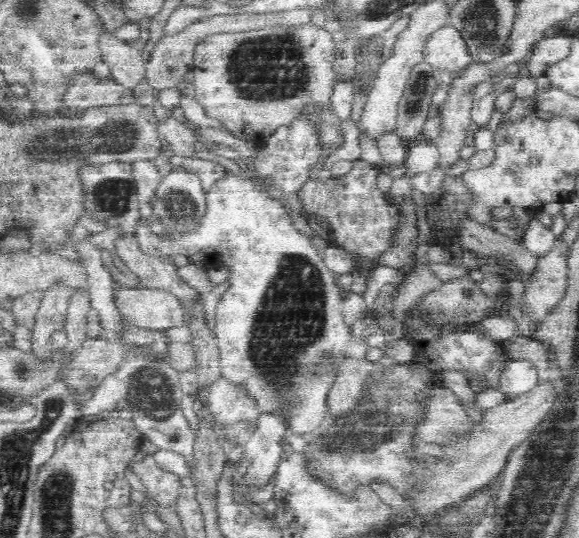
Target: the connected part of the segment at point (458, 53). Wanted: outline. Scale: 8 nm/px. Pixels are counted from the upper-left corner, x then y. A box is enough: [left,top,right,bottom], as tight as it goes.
[424,24,474,77]

